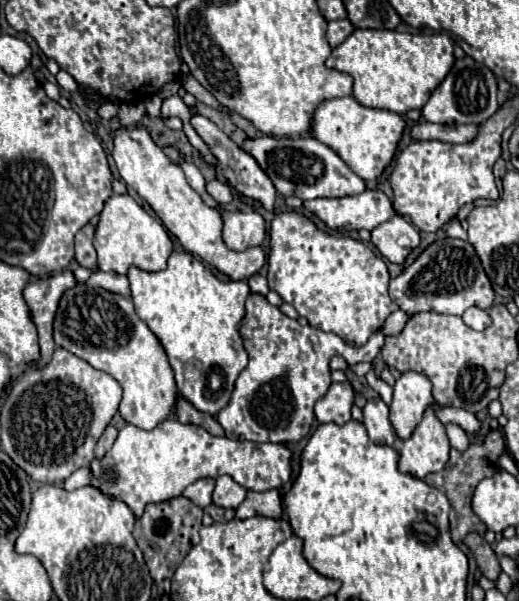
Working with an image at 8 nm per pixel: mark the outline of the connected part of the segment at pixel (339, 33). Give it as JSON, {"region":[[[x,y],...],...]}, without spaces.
{"region":[[[348,18],[344,20],[334,20],[334,22],[328,22],[328,32],[326,32],[326,38],[328,38],[328,44],[332,48],[336,48],[340,42],[344,42],[350,34],[354,32],[354,26]]]}

